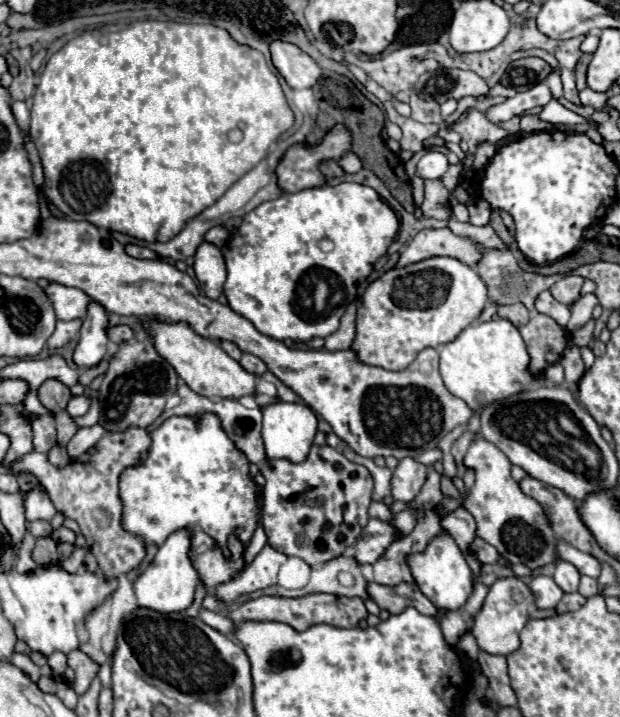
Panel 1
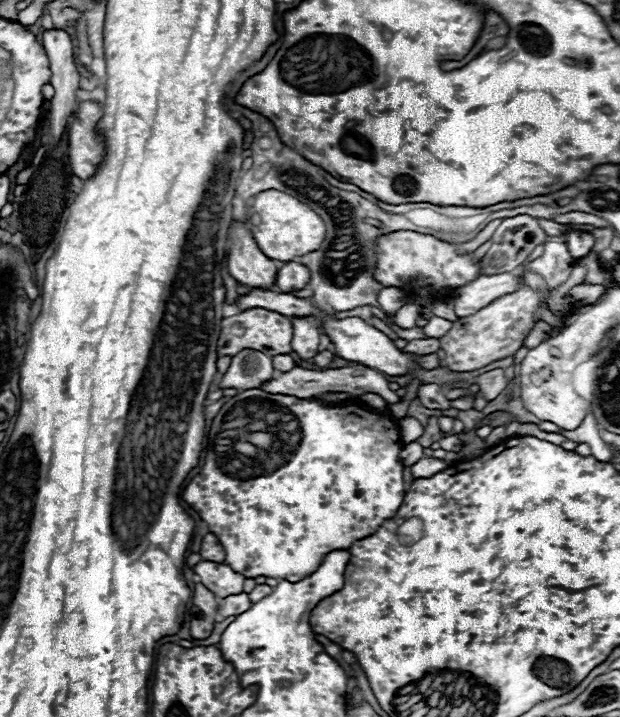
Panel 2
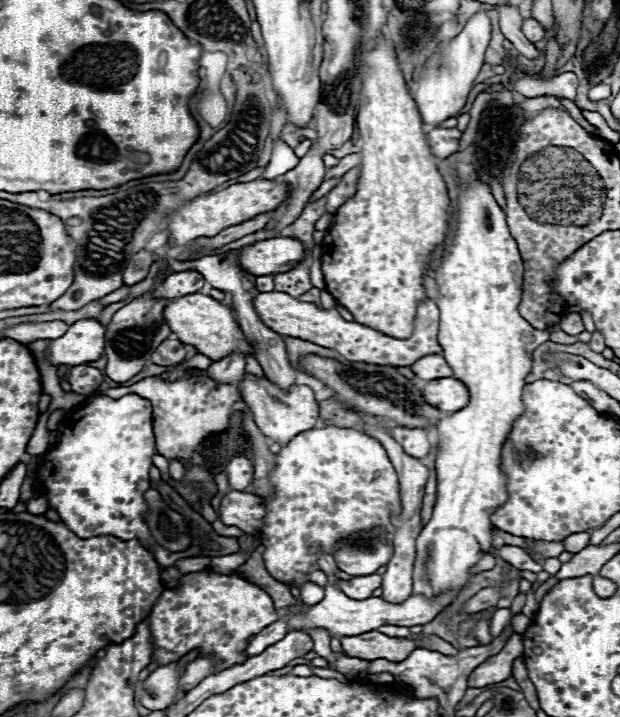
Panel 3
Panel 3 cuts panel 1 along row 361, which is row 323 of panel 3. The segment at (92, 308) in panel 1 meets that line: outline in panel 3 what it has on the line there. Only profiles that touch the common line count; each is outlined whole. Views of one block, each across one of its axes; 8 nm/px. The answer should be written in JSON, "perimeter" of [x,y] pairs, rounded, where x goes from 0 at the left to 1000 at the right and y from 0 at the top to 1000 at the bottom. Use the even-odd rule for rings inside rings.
{"perimeter":[[[155,444],[119,449],[103,469],[84,474],[77,483],[81,508],[123,510],[158,502],[168,491],[168,463],[171,457]]]}

